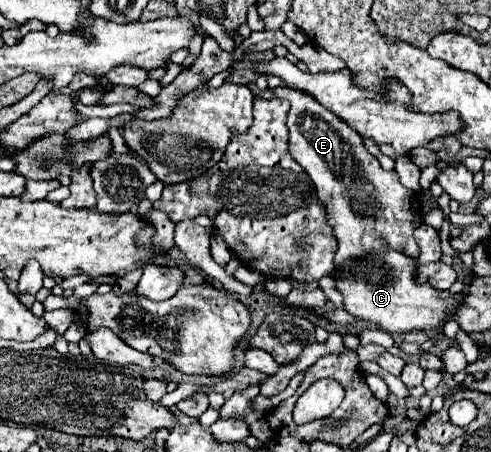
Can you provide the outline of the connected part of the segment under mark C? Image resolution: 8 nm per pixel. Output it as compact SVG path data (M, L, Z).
M385 246L383 252L371 252L363 258L345 262L341 268L331 272L331 278L335 280L335 288L343 294L343 310L353 318L373 322L391 334L407 334L415 330L435 334L437 326L455 316L467 296L451 294L443 298L443 290L417 280L417 268L417 258Z

